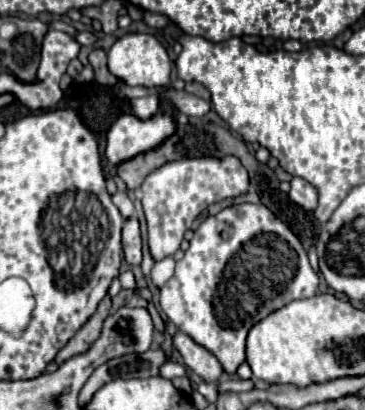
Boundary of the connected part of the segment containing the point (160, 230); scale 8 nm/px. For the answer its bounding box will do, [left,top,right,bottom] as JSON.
[141,158,249,260]

